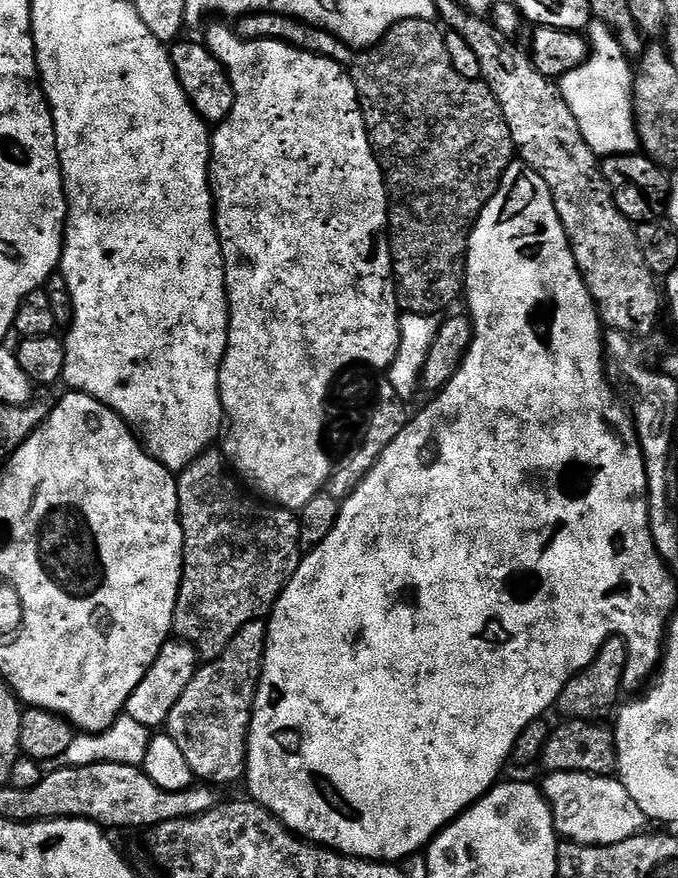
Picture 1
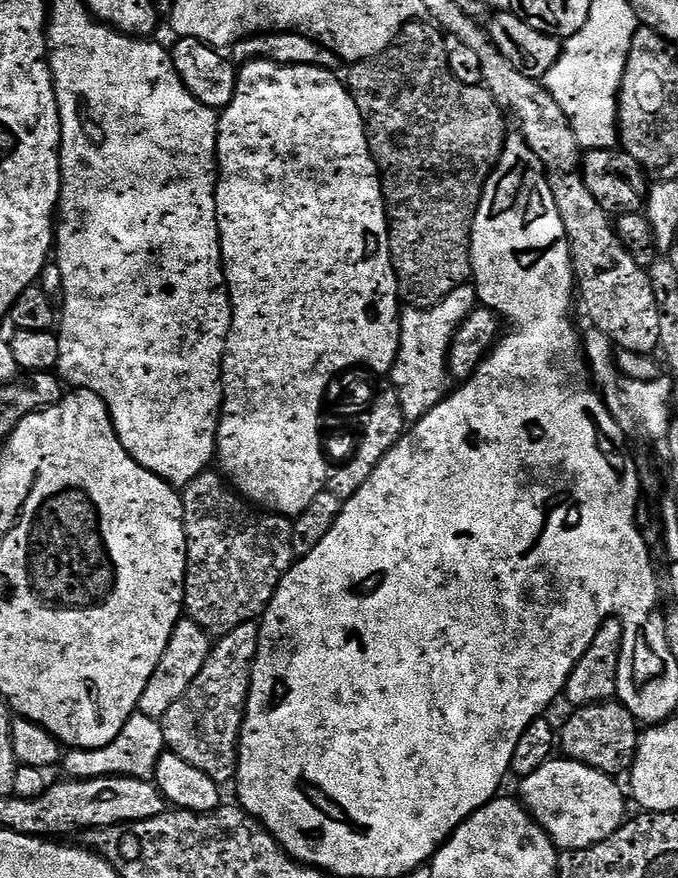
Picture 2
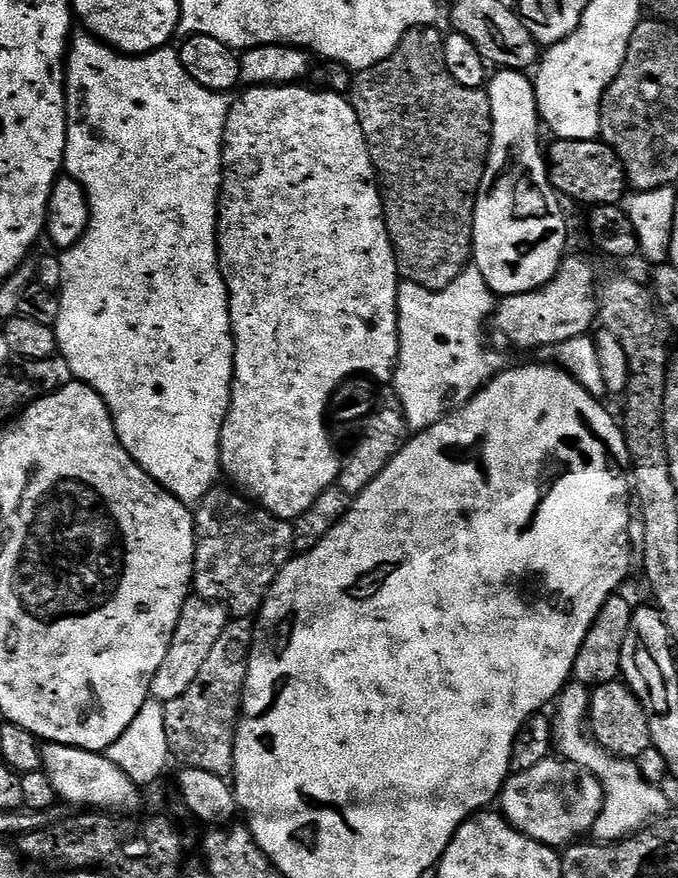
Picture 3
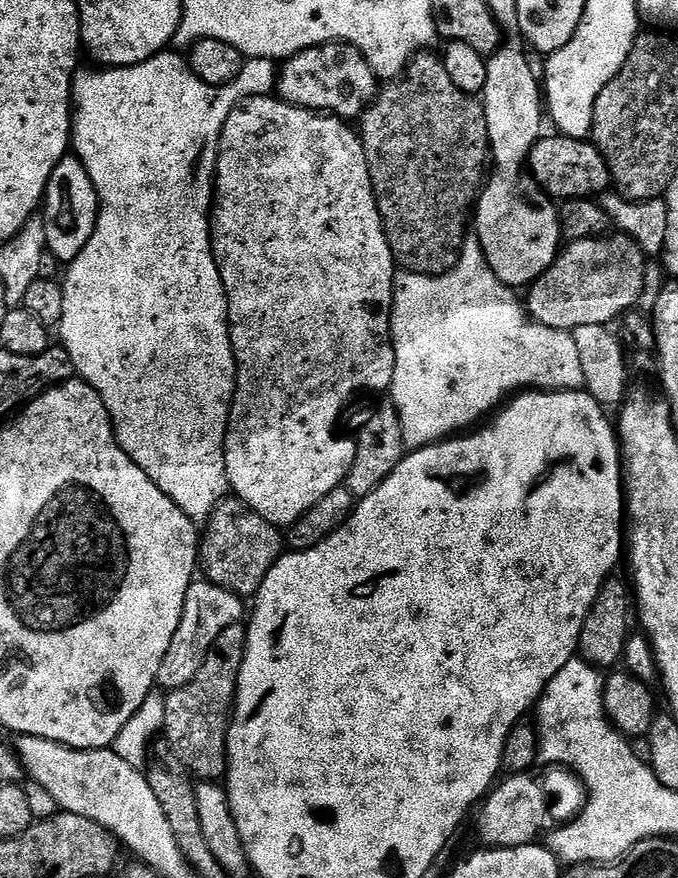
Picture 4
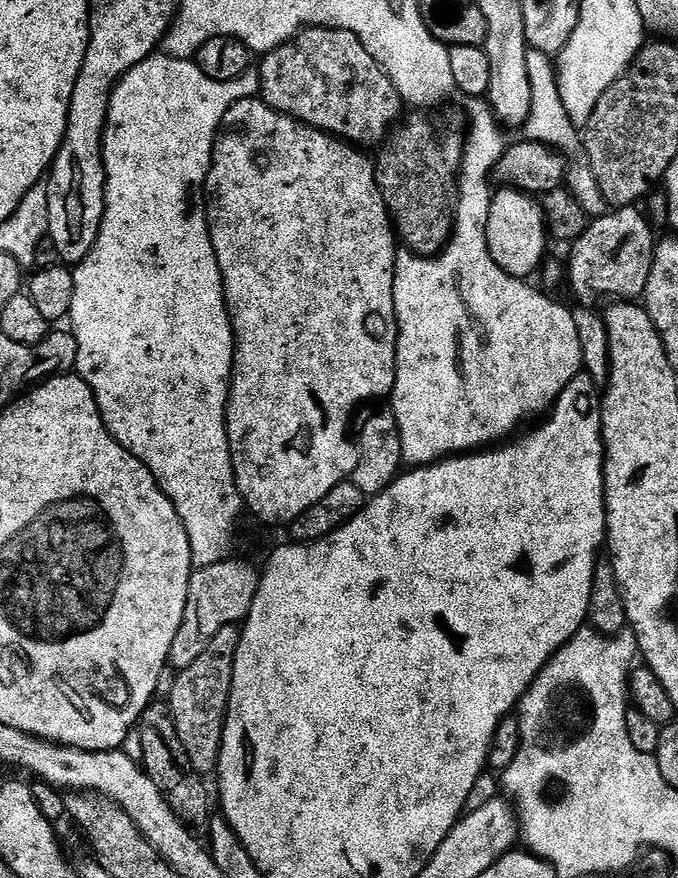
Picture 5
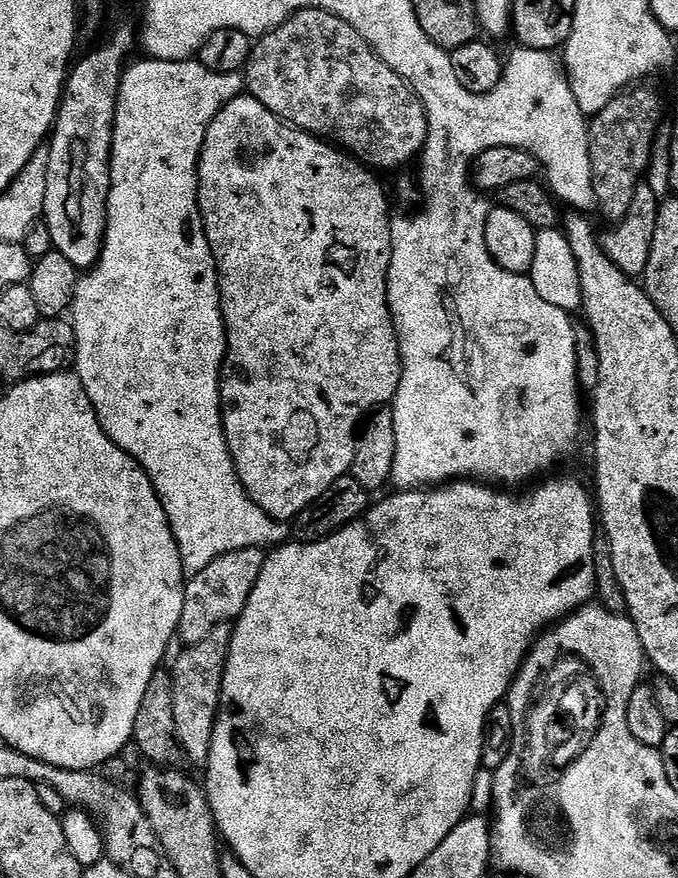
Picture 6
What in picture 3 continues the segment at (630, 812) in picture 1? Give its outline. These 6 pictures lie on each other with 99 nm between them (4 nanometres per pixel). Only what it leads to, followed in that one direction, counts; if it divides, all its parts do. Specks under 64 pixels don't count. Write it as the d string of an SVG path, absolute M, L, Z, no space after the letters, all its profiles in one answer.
M549 758L538 762L531 770L509 775L504 790L498 797L498 808L508 823L513 824L522 834L557 850L573 843L585 832L591 833L594 822L604 805L604 791L595 778L585 779L576 800L576 809L564 801L560 783L564 780L565 765L559 759Z

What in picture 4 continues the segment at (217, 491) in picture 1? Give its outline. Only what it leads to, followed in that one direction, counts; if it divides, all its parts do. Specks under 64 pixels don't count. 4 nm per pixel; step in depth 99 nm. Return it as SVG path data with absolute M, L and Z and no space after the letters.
M225 498L214 510L198 544L198 564L203 575L241 598L255 597L266 574L286 548L286 536L262 514L250 510L240 500Z

